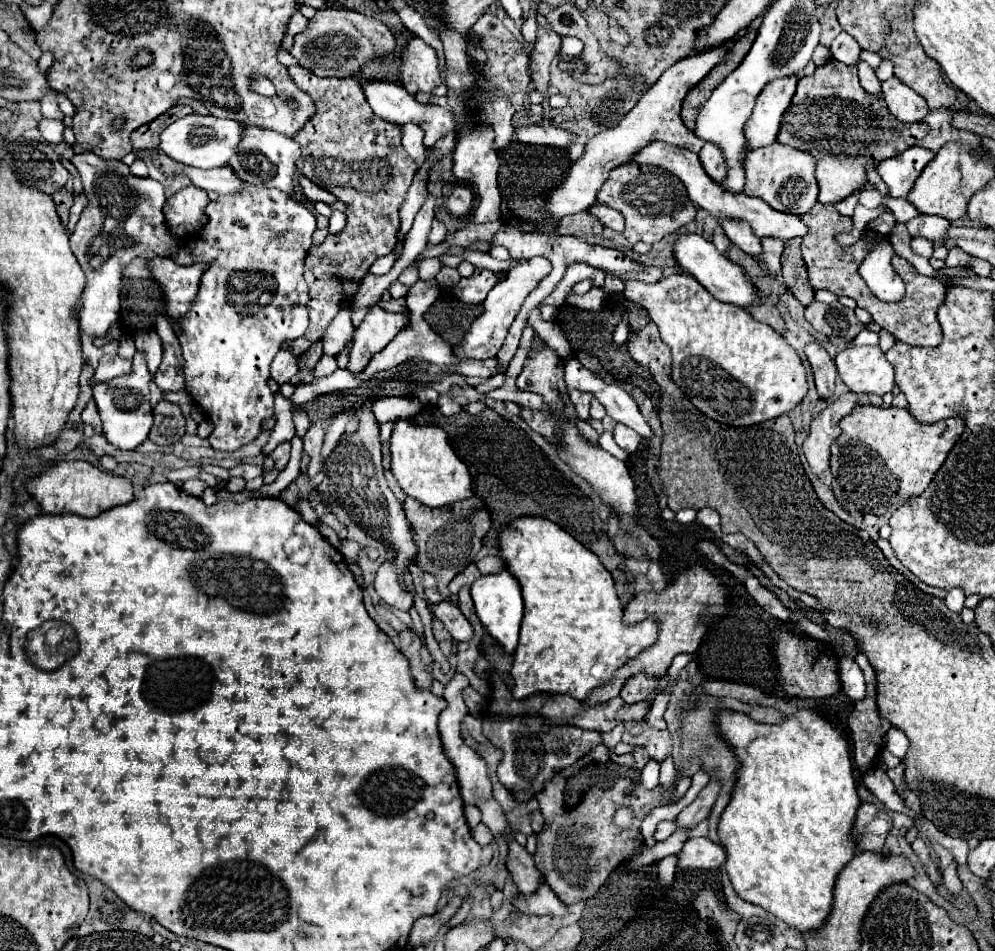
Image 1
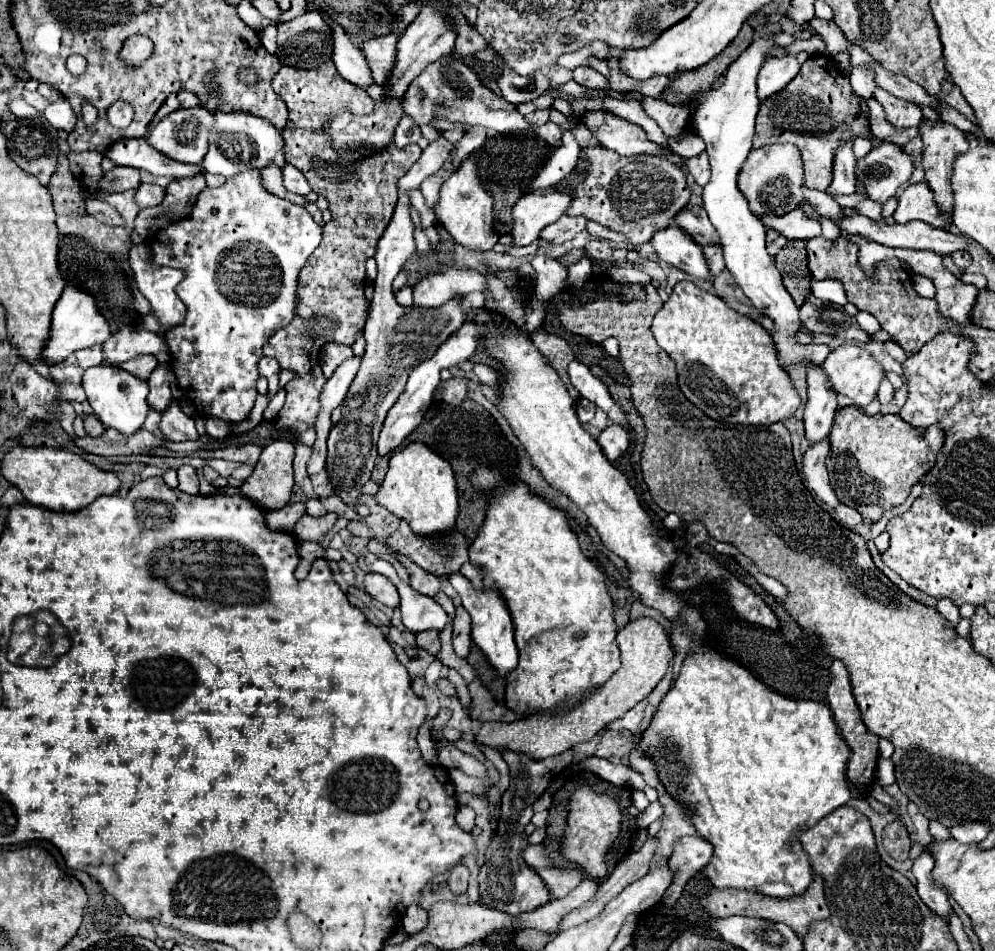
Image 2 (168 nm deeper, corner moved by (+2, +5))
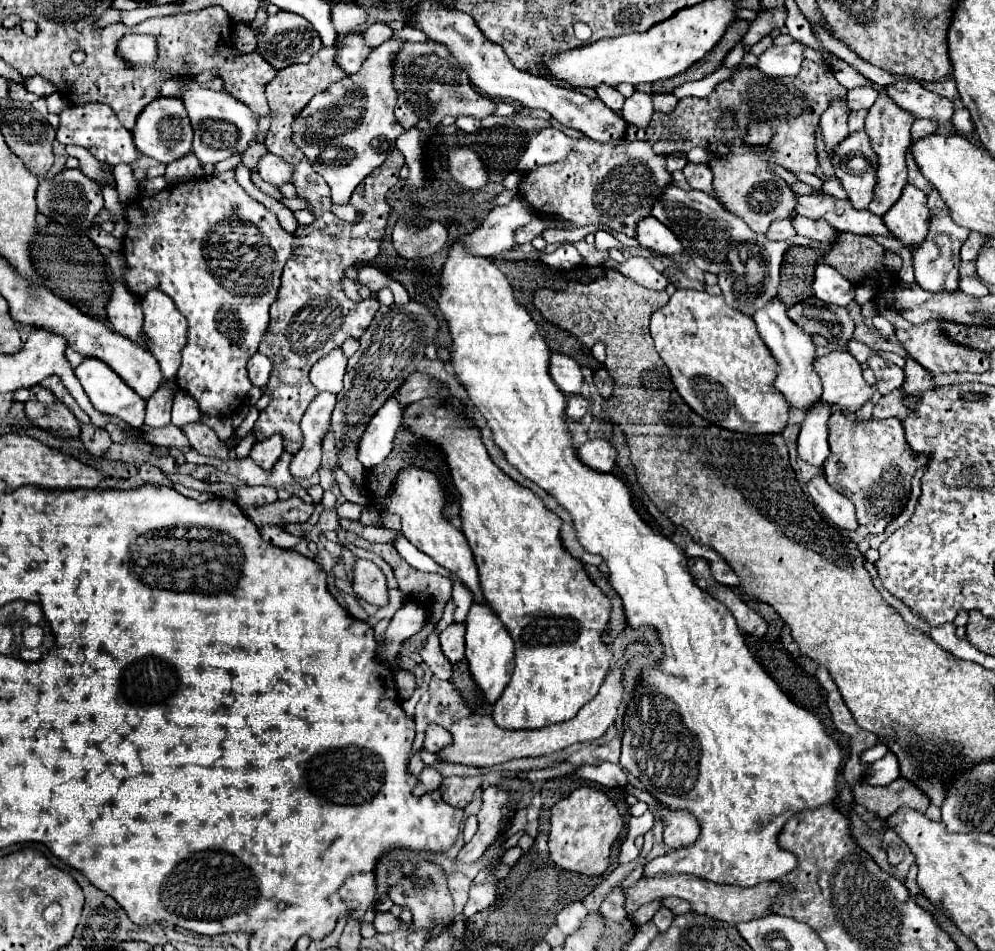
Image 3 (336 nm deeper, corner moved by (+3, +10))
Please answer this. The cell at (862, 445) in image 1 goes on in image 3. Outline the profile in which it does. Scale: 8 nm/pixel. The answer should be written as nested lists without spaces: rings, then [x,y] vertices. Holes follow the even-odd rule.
[[[835,411],[829,419],[829,447],[831,453],[823,465],[827,481],[839,491],[849,497],[857,509],[857,521],[859,525],[867,527],[869,533],[881,533],[885,525],[901,513],[901,509],[907,503],[909,491],[911,491],[911,477],[917,471],[917,467],[925,467],[929,461],[929,455],[919,455],[909,449],[909,443],[903,433],[903,425],[899,419],[869,419],[869,421],[857,421],[849,419],[845,413]]]

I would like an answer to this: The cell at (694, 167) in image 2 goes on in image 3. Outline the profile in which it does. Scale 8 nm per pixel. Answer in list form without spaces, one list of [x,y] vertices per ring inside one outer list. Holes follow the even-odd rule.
[[[687,163],[685,169],[685,179],[693,189],[701,189],[707,193],[713,193],[713,173],[709,165],[703,163]]]

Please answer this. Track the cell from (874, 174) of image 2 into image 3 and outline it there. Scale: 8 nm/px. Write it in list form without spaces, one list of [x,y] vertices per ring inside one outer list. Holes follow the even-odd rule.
[[[865,131],[851,133],[835,149],[835,175],[839,177],[849,201],[857,209],[867,209],[873,201],[873,189],[877,185],[879,157],[871,149],[871,139]]]

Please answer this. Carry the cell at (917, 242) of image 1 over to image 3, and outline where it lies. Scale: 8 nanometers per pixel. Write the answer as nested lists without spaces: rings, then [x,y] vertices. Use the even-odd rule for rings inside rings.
[[[823,191],[817,195],[799,195],[795,213],[811,219],[825,219],[835,231],[849,231],[853,235],[883,235],[895,239],[881,217],[869,213],[869,209],[855,209],[849,201],[839,201]]]

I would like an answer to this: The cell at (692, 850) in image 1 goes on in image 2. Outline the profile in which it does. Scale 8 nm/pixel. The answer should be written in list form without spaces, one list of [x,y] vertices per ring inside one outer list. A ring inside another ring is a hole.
[[[698,834],[682,836],[674,842],[674,854],[670,856],[668,862],[676,878],[662,898],[664,906],[676,904],[676,900],[682,896],[684,884],[710,860],[710,856],[712,856],[712,844],[700,838]]]

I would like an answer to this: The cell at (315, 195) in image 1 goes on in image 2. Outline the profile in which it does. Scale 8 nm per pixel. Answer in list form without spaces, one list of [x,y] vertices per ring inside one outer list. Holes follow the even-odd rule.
[[[286,164],[286,166],[282,168],[282,178],[284,178],[284,188],[286,188],[288,192],[302,194],[302,196],[308,194],[308,192],[312,192],[312,188],[308,186],[304,174],[302,174],[298,168],[290,166],[290,164]]]

